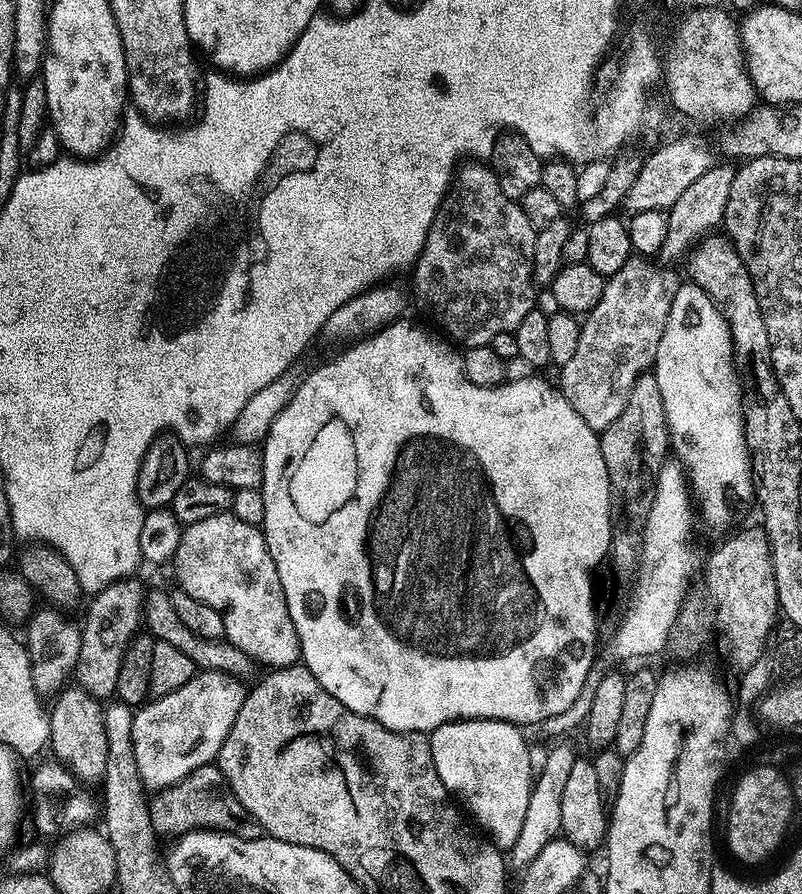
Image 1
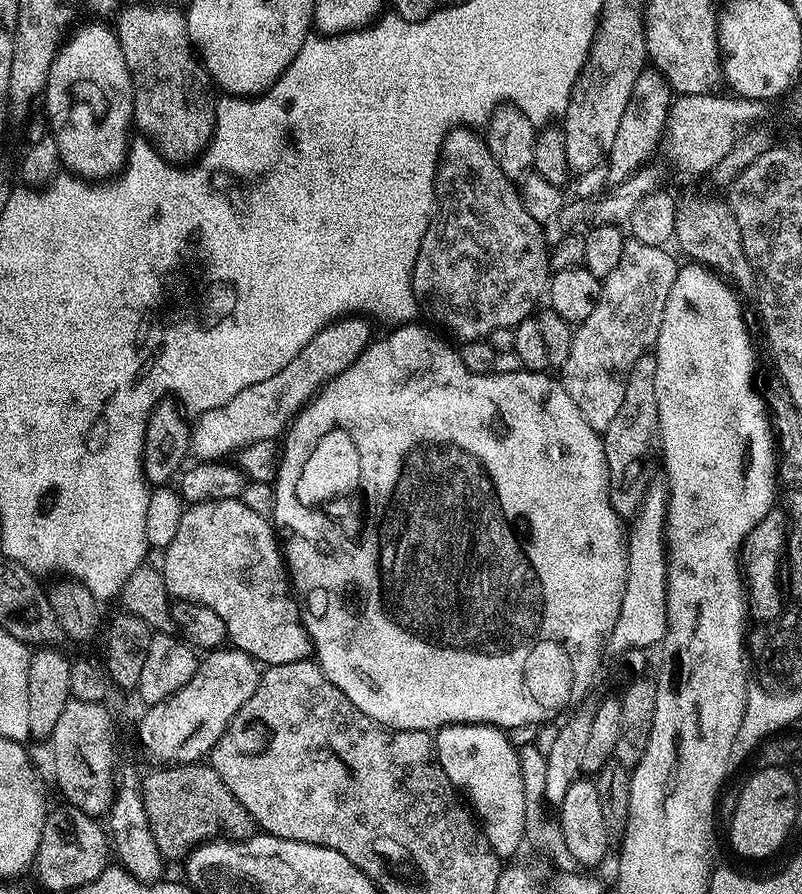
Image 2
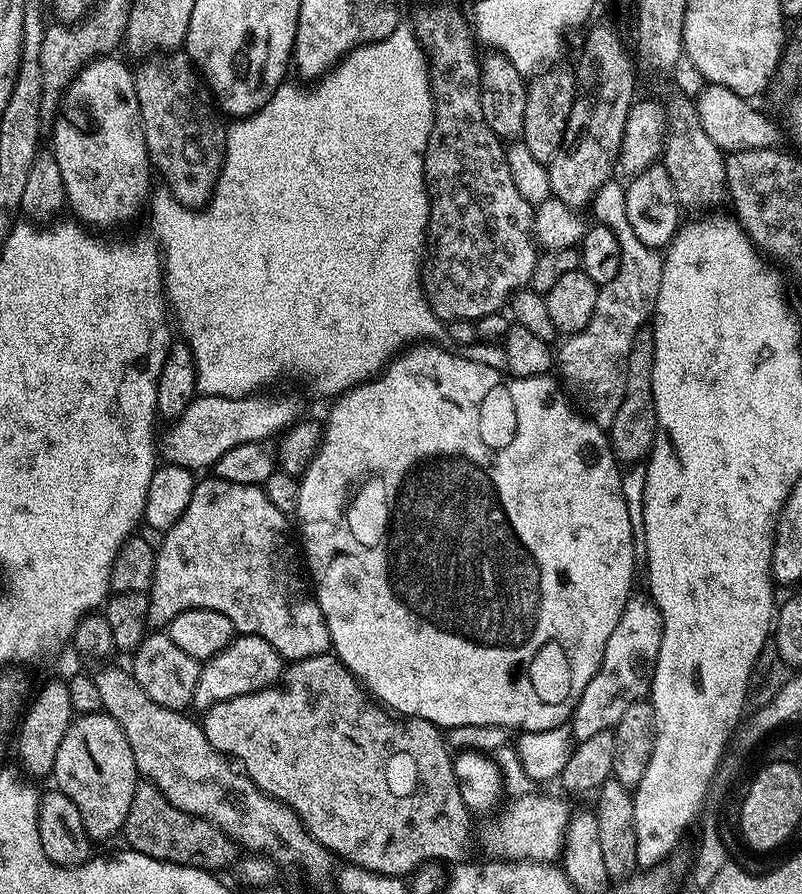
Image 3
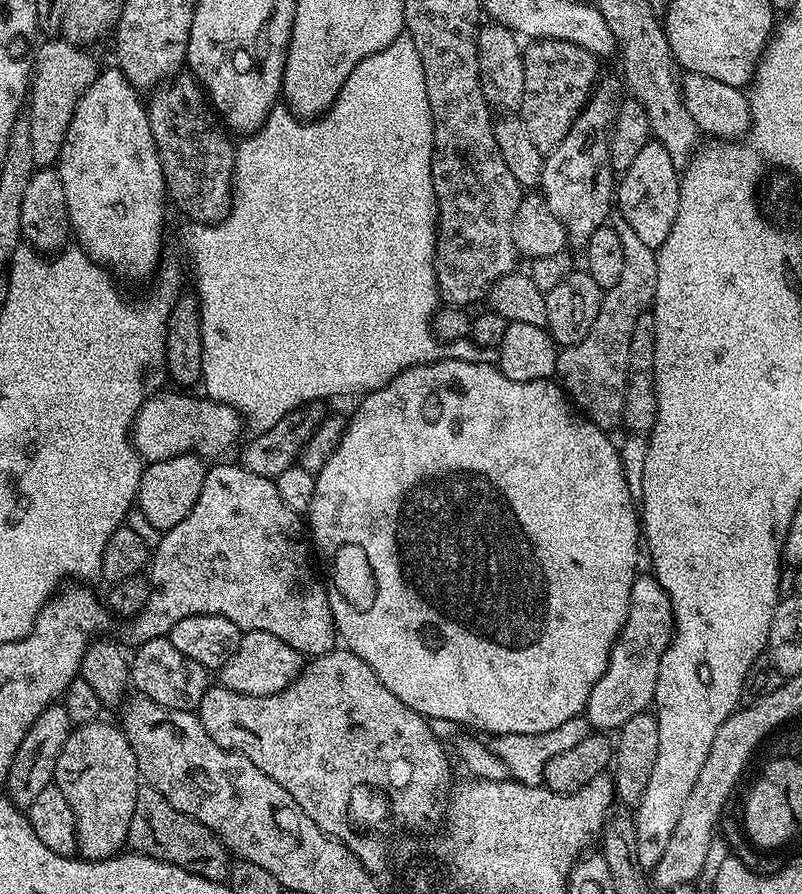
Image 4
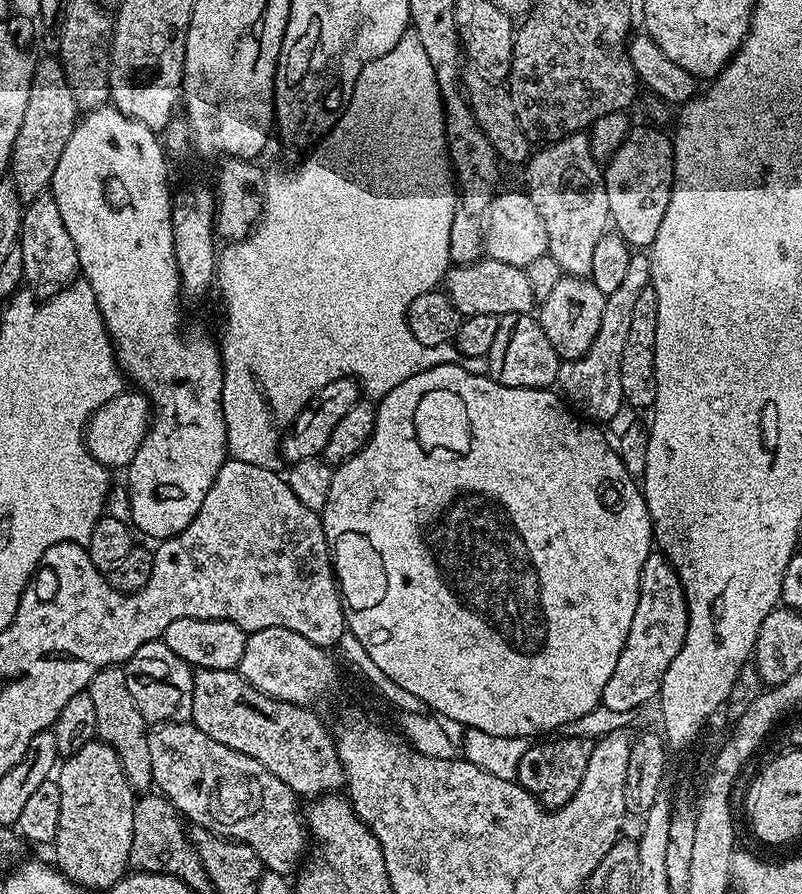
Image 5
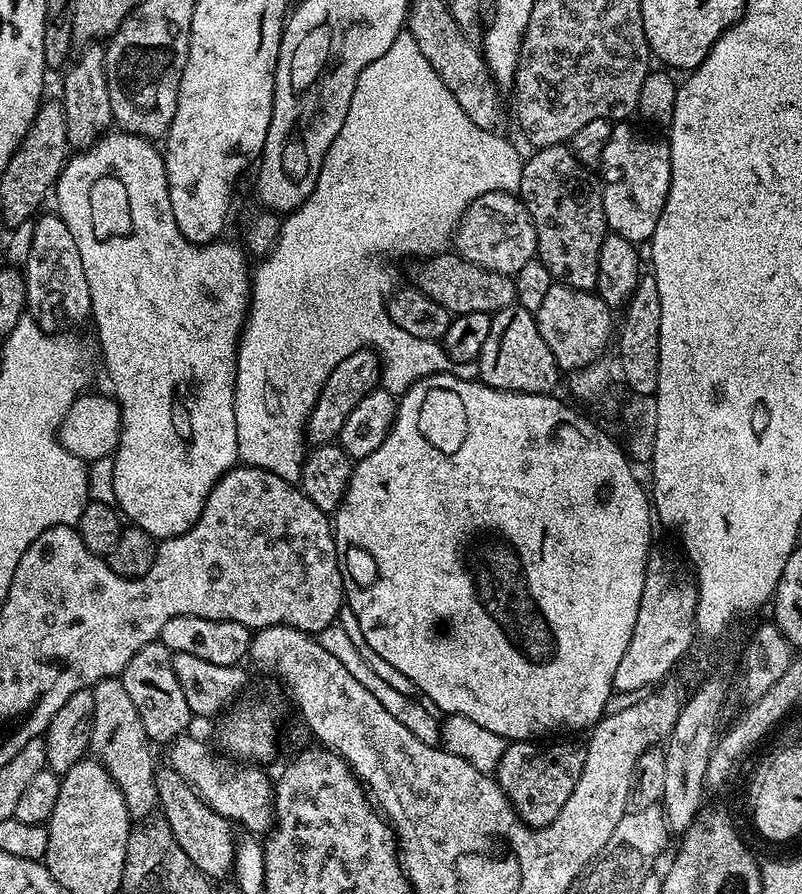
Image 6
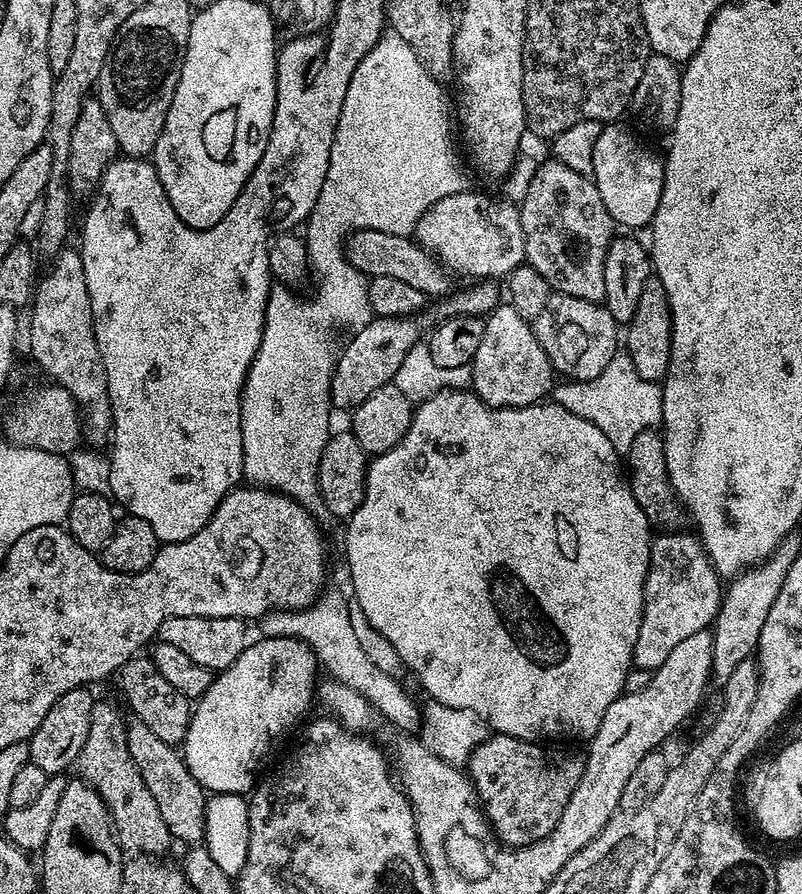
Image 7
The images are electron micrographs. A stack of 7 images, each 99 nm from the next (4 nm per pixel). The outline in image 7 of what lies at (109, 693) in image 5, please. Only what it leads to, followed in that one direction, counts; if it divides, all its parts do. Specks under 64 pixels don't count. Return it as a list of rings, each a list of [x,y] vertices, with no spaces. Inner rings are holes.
[[[97,699],[93,703],[90,734],[86,734],[86,742],[80,751],[79,768],[79,775],[108,807],[116,843],[125,853],[157,854],[167,850],[170,845],[168,827],[166,822],[162,822],[158,802],[154,802],[150,790],[146,790],[146,782],[142,782],[142,774],[134,758],[130,758],[130,750],[126,746],[125,721],[120,721],[119,714],[104,700]]]

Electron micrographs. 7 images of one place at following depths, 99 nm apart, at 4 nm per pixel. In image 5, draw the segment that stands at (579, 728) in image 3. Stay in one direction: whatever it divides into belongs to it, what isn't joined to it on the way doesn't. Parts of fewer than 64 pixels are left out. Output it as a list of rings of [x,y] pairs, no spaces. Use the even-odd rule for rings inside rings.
[[[653,550],[642,566],[638,610],[634,610],[626,646],[622,646],[622,654],[618,654],[618,666],[614,666],[614,674],[610,674],[610,682],[606,682],[603,707],[635,713],[647,700],[655,701],[670,662],[674,662],[678,650],[682,650],[687,629],[688,599],[676,568],[663,552]]]

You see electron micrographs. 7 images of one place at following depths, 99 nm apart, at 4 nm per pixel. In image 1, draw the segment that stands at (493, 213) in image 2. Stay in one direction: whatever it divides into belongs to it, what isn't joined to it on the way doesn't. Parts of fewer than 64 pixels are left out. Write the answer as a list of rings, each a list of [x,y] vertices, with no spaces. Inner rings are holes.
[[[461,163],[455,169],[410,274],[417,304],[449,333],[446,334],[453,341],[458,340],[469,348],[491,344],[495,334],[515,332],[518,324],[538,302],[533,266],[537,225],[526,218],[523,207],[517,201],[505,194],[487,163],[472,163],[476,164]]]

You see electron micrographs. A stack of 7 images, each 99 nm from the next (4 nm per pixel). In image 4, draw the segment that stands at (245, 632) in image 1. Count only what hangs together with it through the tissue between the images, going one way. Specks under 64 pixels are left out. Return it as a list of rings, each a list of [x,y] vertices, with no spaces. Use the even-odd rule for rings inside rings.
[[[233,462],[233,464],[216,464],[213,468],[211,465],[204,473],[204,481],[202,482],[202,490],[198,494],[198,502],[194,502],[190,514],[186,514],[186,518],[182,518],[182,522],[178,522],[178,526],[167,529],[161,536],[164,537],[161,538],[160,545],[157,548],[155,545],[150,556],[150,573],[152,572],[152,576],[150,575],[148,604],[130,620],[132,636],[136,639],[136,642],[159,640],[167,637],[170,629],[178,622],[182,622],[182,618],[190,618],[198,614],[218,614],[222,618],[230,618],[230,622],[234,622],[234,626],[238,626],[244,632],[274,634],[278,638],[282,638],[282,642],[294,646],[294,650],[298,650],[308,658],[321,656],[337,647],[338,633],[332,607],[328,601],[328,588],[325,585],[320,585],[320,580],[312,573],[312,564],[308,561],[310,544],[306,539],[305,521],[302,519],[301,513],[290,510],[290,506],[286,506],[286,502],[282,502],[282,498],[279,497],[276,489],[275,480],[262,478],[262,474],[250,474],[250,470],[246,470],[236,462]]]

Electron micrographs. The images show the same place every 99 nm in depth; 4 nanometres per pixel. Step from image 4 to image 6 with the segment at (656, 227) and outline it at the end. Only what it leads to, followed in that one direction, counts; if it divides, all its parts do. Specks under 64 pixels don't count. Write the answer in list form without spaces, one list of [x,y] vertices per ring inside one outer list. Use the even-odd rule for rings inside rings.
[[[628,122],[617,123],[602,150],[598,176],[602,181],[604,213],[609,229],[633,242],[651,241],[654,226],[658,226],[658,218],[666,206],[672,181],[671,147],[665,141],[663,144],[635,132]]]

